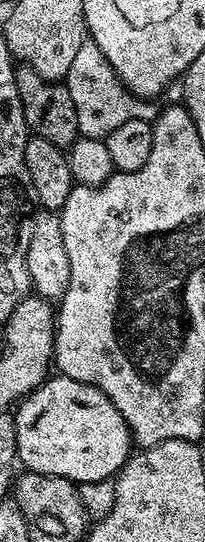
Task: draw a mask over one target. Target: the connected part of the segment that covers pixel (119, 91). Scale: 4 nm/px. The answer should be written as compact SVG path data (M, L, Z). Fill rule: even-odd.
M84 41L73 65L69 65L69 73L65 85L73 97L73 105L77 109L77 125L79 133L85 139L106 140L117 125L125 125L130 119L150 120L153 115L150 102L136 97L123 86L121 80L115 76L115 71L109 65L109 61L97 49L97 45L90 41Z

